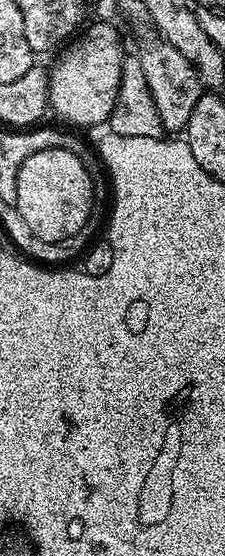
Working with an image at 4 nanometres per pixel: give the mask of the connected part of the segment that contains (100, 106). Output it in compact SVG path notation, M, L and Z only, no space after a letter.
M106 22L91 24L61 53L60 65L49 73L48 101L51 111L76 126L102 126L112 114L121 83L121 64L125 60L119 32Z

